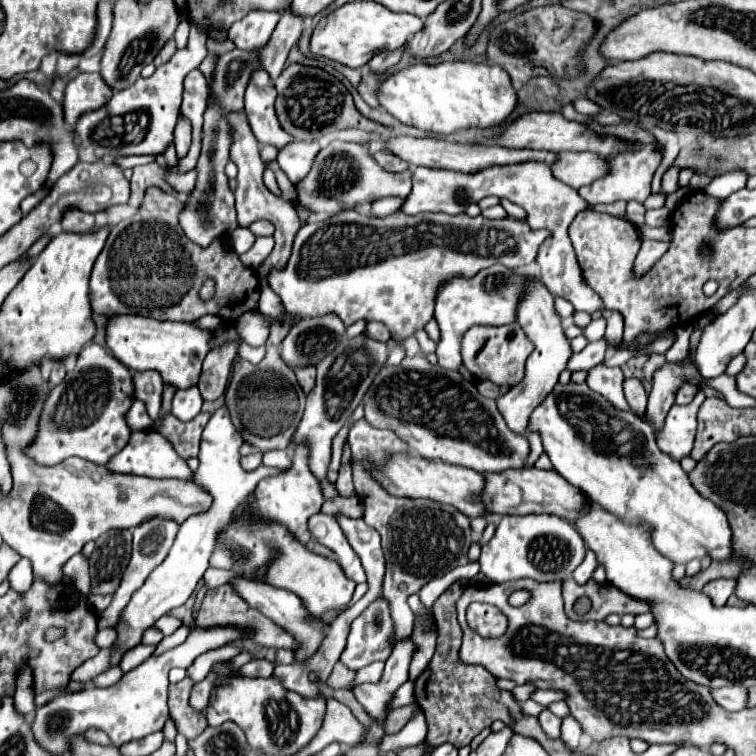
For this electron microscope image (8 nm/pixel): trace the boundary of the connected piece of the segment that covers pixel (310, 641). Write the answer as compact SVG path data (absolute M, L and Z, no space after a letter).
M241 577L231 579L229 585L233 587L233 591L243 601L247 601L249 607L257 609L259 613L269 617L273 623L277 623L283 629L287 629L293 637L297 637L297 641L301 641L301 649L297 649L297 653L295 653L297 661L303 661L305 657L309 657L309 655L313 655L317 651L317 645L321 645L321 639L325 637L325 633L317 633L317 629L313 629L313 625L305 625L305 617L311 617L311 615L305 613L305 609L301 609L301 599L299 597L293 597L293 593L285 593L283 589L273 589L271 585L265 585L265 583L245 581Z

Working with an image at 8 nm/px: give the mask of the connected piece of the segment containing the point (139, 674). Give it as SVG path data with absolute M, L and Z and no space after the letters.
M217 625L207 629L195 627L181 645L161 655L151 655L139 667L125 673L121 681L115 683L113 687L105 687L105 689L89 687L79 693L61 695L51 703L39 707L33 721L33 735L51 753L65 755L65 737L71 737L73 733L85 733L89 727L103 729L115 747L121 747L135 739L143 739L155 731L163 731L165 721L169 719L169 711L167 711L169 669L191 667L199 655L219 649L233 641L245 641L251 637L251 633L253 633L253 627L243 627L243 625Z

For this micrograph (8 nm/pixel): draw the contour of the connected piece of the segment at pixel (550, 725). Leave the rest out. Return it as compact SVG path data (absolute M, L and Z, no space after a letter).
M545 709L541 715L539 715L539 723L541 723L541 729L553 737L553 739L559 739L561 735L561 719L555 717L549 709Z

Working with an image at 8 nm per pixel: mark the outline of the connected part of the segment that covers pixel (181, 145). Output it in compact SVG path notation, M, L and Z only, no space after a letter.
M177 121L175 127L175 149L177 149L177 157L183 159L187 155L191 147L191 121Z

